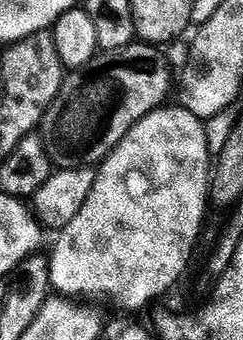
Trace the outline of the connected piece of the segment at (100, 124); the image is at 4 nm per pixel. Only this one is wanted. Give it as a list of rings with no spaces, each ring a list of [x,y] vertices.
[[[133,43],[118,52],[103,52],[101,55],[94,58],[89,65],[86,66],[84,72],[74,71],[69,74],[62,82],[62,92],[56,95],[56,99],[50,104],[50,110],[46,113],[45,119],[40,126],[40,136],[42,143],[46,147],[46,153],[58,167],[69,167],[72,169],[84,169],[87,167],[98,167],[109,156],[111,152],[117,148],[118,144],[132,131],[141,120],[144,120],[150,113],[163,108],[171,99],[170,88],[175,88],[175,74],[170,74],[170,65],[166,62],[166,57],[161,48],[157,45],[149,43]]]

